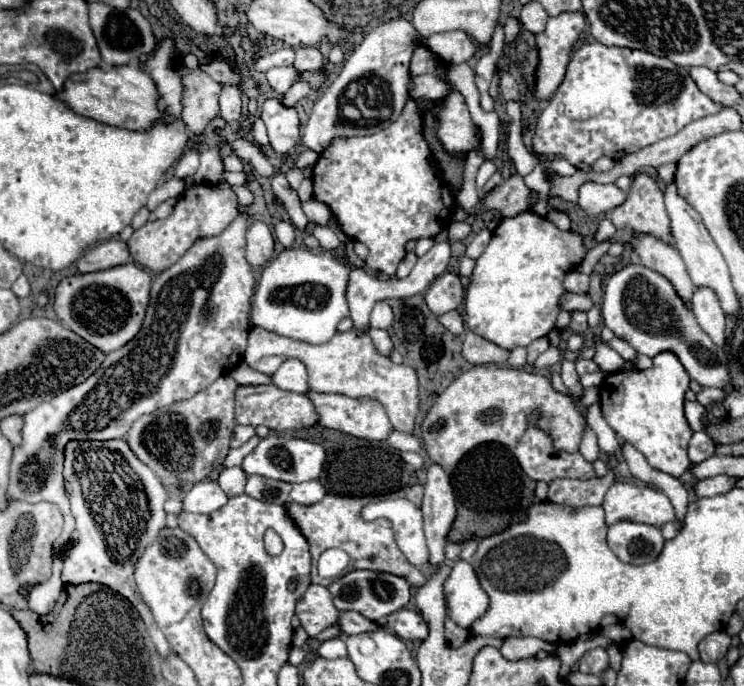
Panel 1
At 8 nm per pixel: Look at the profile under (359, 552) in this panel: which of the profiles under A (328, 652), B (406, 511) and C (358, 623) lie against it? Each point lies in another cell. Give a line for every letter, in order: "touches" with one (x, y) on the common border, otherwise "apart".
A: apart
B: touches (392, 534)
C: apart

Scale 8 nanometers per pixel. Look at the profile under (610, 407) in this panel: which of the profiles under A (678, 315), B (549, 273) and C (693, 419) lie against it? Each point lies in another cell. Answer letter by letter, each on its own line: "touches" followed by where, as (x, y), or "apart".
A: touches (676, 358)
B: apart
C: touches (686, 417)

